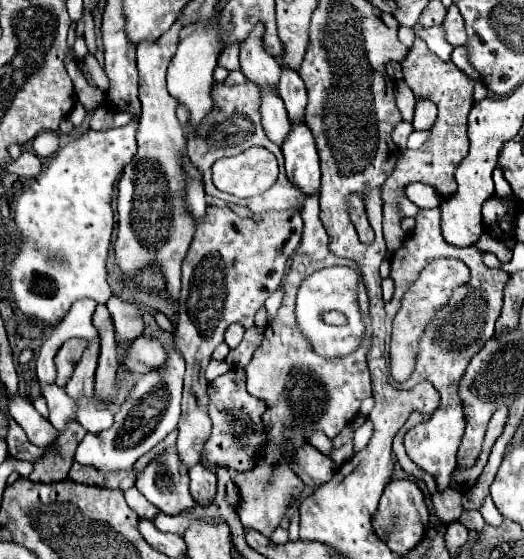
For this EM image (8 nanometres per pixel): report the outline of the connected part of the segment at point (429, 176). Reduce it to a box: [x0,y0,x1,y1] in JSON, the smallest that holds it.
[380,37,474,255]

